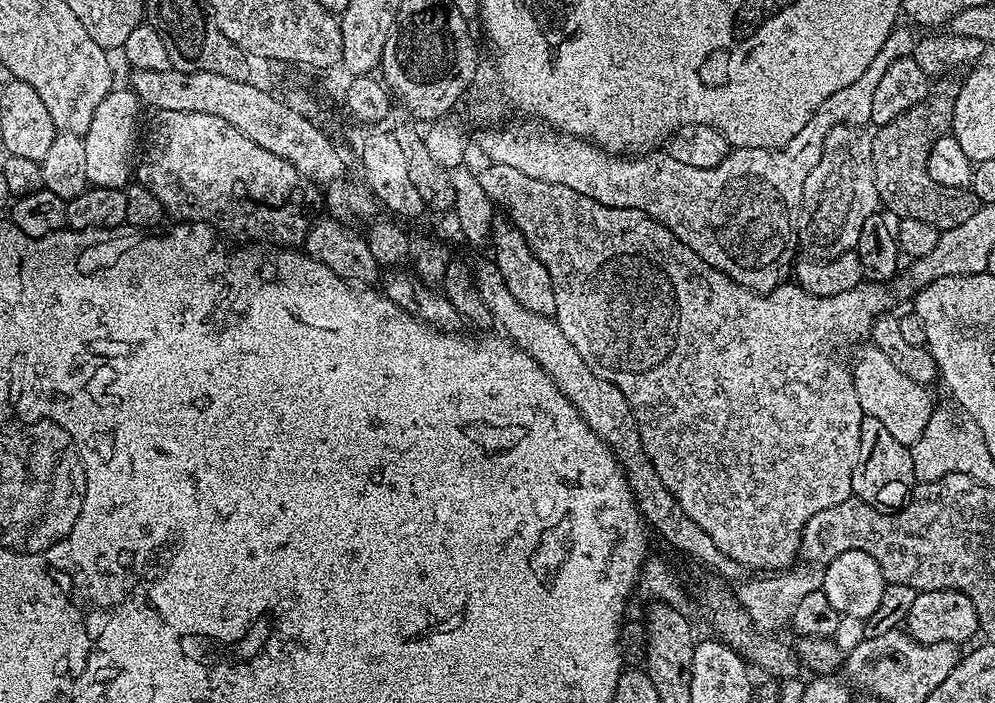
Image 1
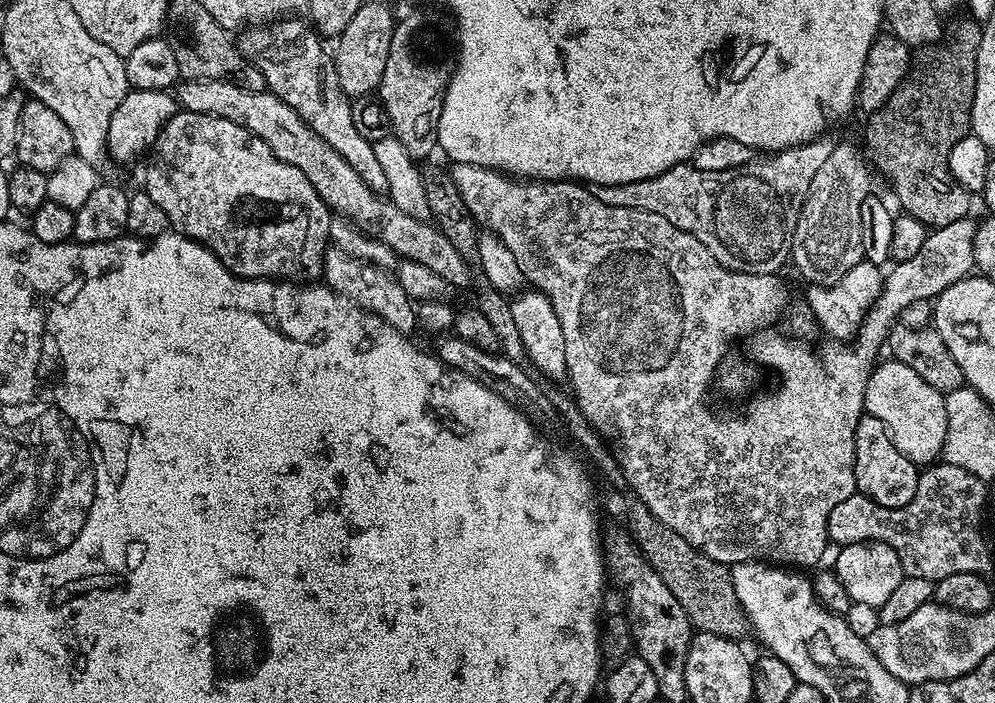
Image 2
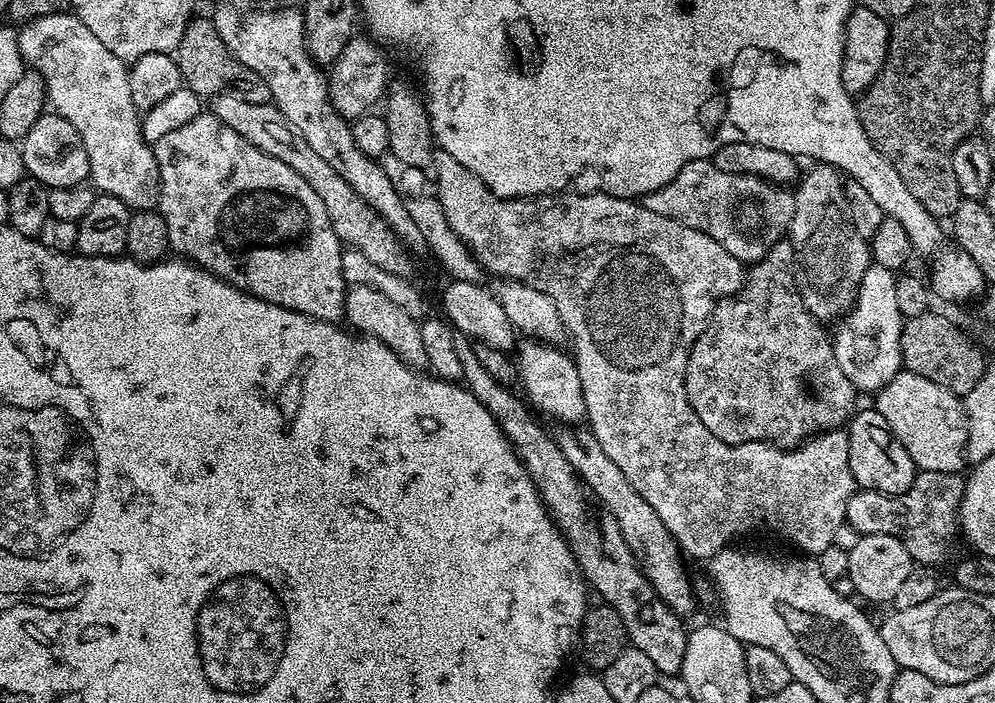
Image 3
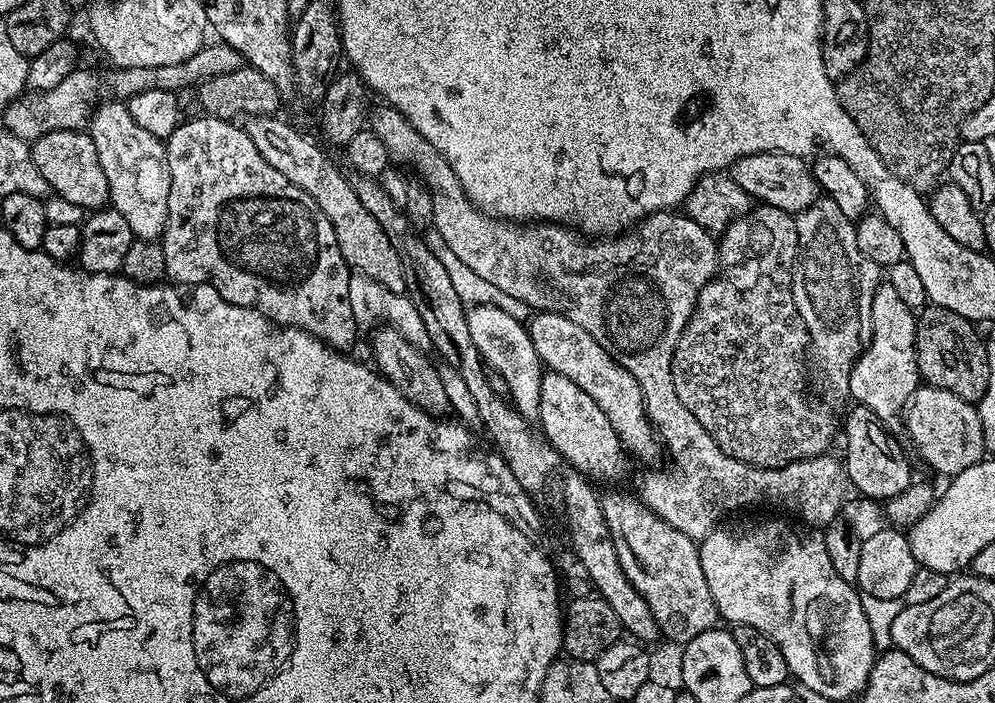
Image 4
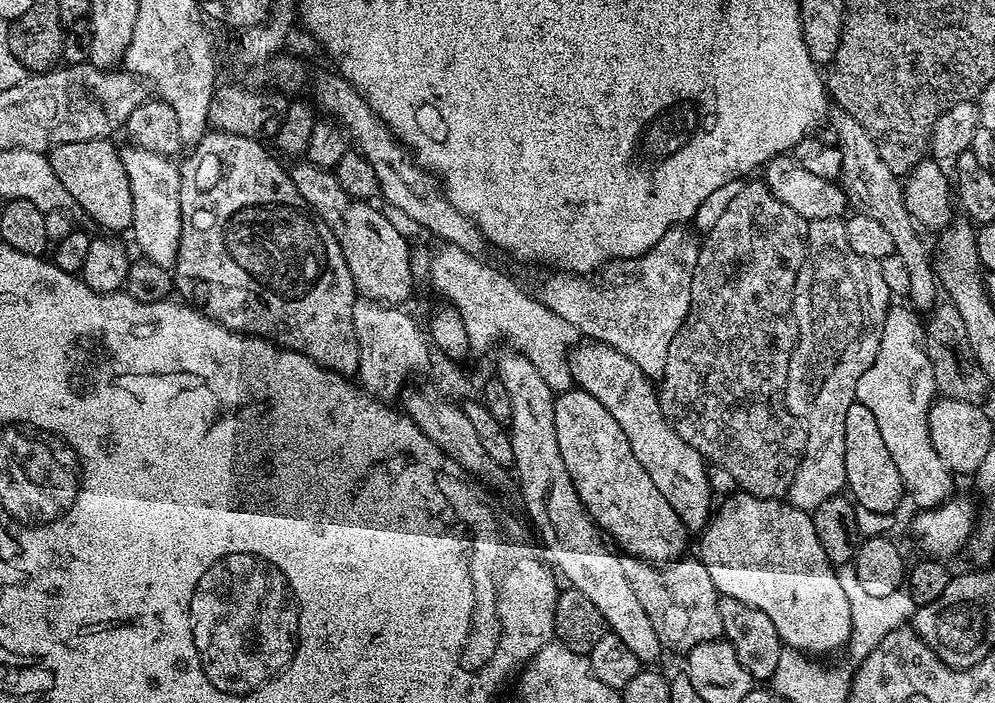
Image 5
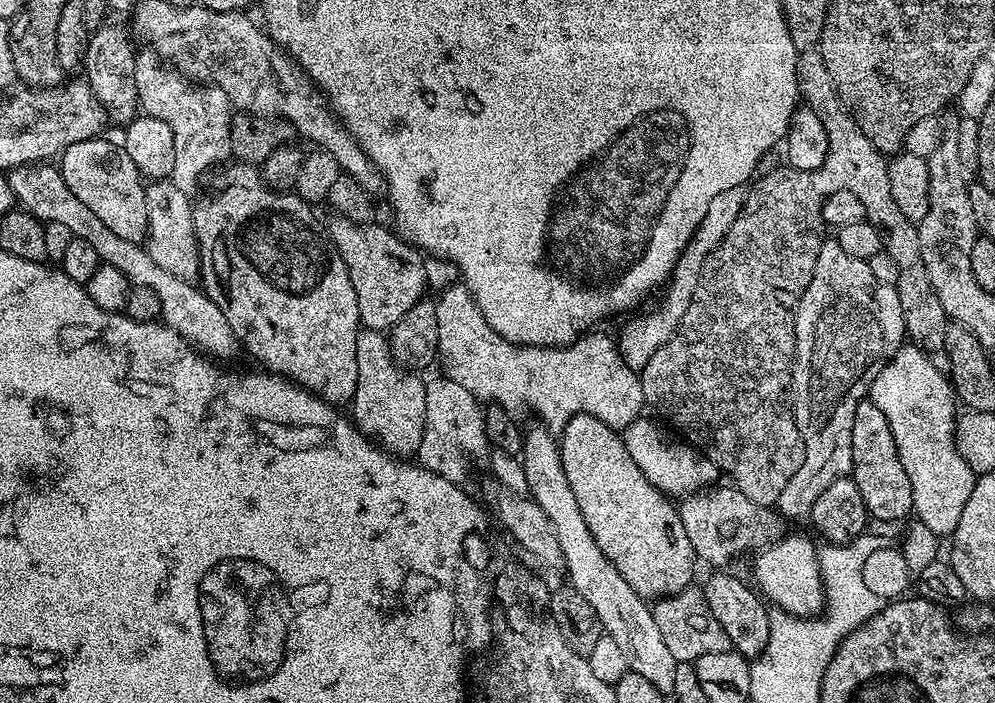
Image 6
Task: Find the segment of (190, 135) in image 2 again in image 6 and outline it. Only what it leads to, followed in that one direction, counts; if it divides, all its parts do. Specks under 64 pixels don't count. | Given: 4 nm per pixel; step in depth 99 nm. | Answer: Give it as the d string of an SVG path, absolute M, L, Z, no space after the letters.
M232 162L221 167L211 180L212 185L209 186L208 193L200 201L197 199L192 209L196 241L200 251L199 287L210 298L210 302L214 302L218 310L222 310L226 322L230 322L230 330L234 330L237 345L242 346L243 351L245 348L260 363L257 365L286 380L291 380L294 384L299 384L301 388L307 388L313 396L319 396L327 404L347 405L358 386L358 334L362 325L358 314L358 298L354 298L354 286L350 286L350 274L346 270L346 262L342 262L342 254L338 254L334 242L328 237L327 227L322 220L320 224L319 218L312 213L315 212L313 205L307 204L301 196L291 191L276 192L268 187L260 175L259 167L243 162Z

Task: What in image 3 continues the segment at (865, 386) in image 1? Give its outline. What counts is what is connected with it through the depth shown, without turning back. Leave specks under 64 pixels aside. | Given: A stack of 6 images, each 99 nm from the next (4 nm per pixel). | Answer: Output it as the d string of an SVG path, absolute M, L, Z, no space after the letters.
M902 370L875 393L874 400L876 412L886 418L886 426L906 446L906 454L919 471L961 471L968 451L968 416L961 397L946 390L946 386L938 386L938 382L930 382L930 378Z

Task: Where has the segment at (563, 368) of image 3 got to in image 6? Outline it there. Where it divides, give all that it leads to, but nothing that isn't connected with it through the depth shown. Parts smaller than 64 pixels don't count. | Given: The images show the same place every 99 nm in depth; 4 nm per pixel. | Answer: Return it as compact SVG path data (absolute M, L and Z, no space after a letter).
M578 414L572 416L559 433L558 443L562 470L566 474L566 482L570 482L570 490L574 490L578 510L582 510L586 526L590 526L590 534L594 534L594 542L598 542L598 550L606 554L626 582L649 602L655 602L662 596L675 596L689 587L693 583L692 575L698 567L698 559L682 526L677 505L659 492L642 470L638 470L638 462L630 458L623 435L590 414Z

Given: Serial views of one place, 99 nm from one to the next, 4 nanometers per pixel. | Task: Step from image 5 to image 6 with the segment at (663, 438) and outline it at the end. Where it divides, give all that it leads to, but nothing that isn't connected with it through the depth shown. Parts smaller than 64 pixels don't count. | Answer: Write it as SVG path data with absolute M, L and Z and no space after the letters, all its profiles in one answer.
M718 484L692 492L683 497L677 508L686 536L695 550L701 563L708 563L712 568L728 566L731 558L744 552L757 552L775 544L785 535L780 514L767 505L751 502L746 494L742 494L735 486Z

